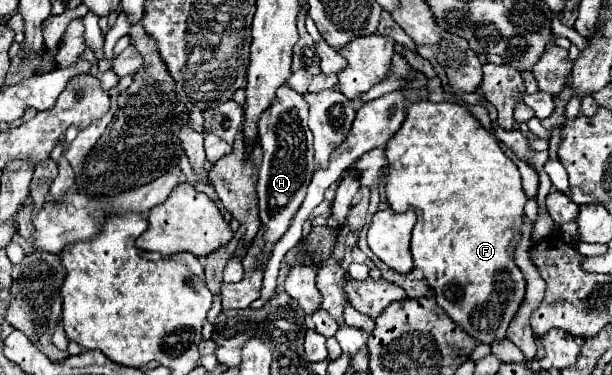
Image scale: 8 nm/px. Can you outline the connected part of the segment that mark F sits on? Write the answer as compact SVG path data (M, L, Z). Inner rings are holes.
M446 101L414 103L402 127L388 141L386 159L386 201L394 213L412 209L418 215L418 223L412 231L414 265L422 269L428 285L436 291L438 305L476 341L492 343L496 337L504 337L526 291L526 281L512 259L528 201L518 167L502 153L498 139L462 105Z

